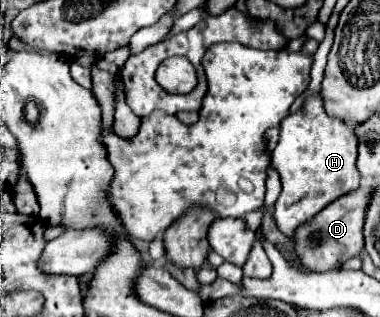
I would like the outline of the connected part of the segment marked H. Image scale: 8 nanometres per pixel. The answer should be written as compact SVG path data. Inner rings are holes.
M319 93L309 95L297 113L289 113L281 121L281 137L271 153L271 165L281 177L283 191L275 201L273 217L279 231L293 237L295 229L317 215L331 201L359 189L357 161L357 135L343 119L329 117L323 109Z

